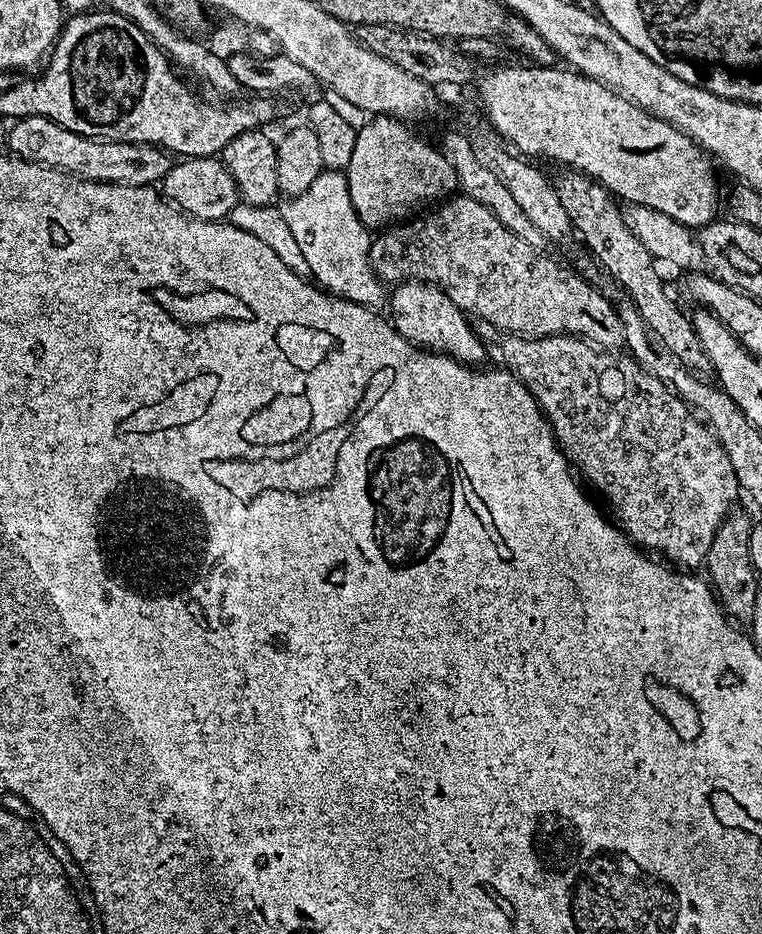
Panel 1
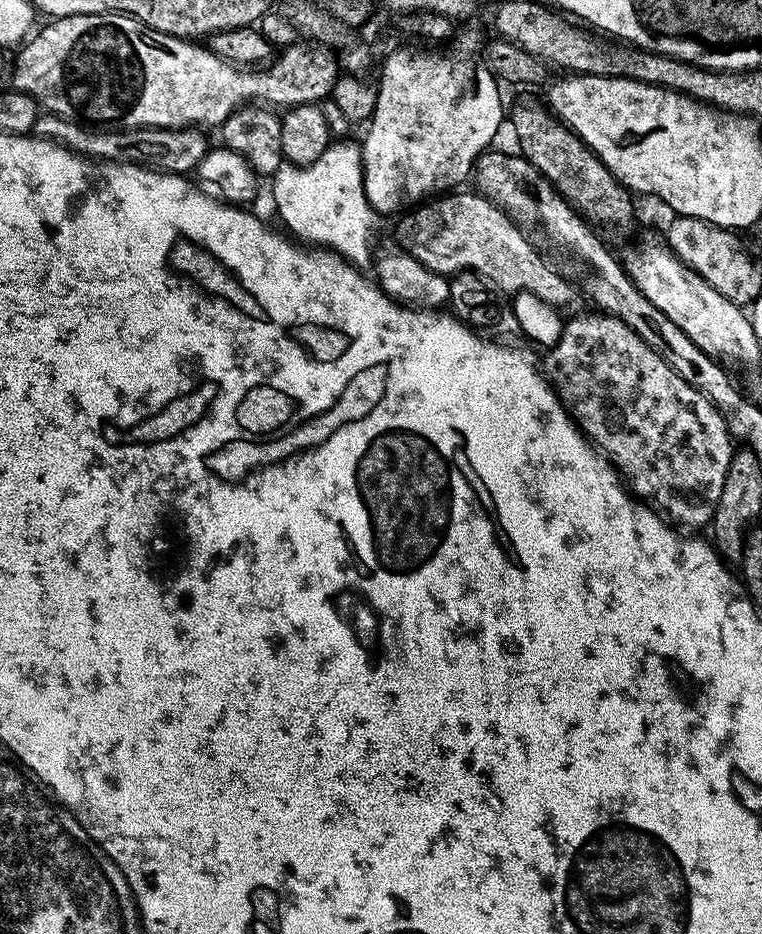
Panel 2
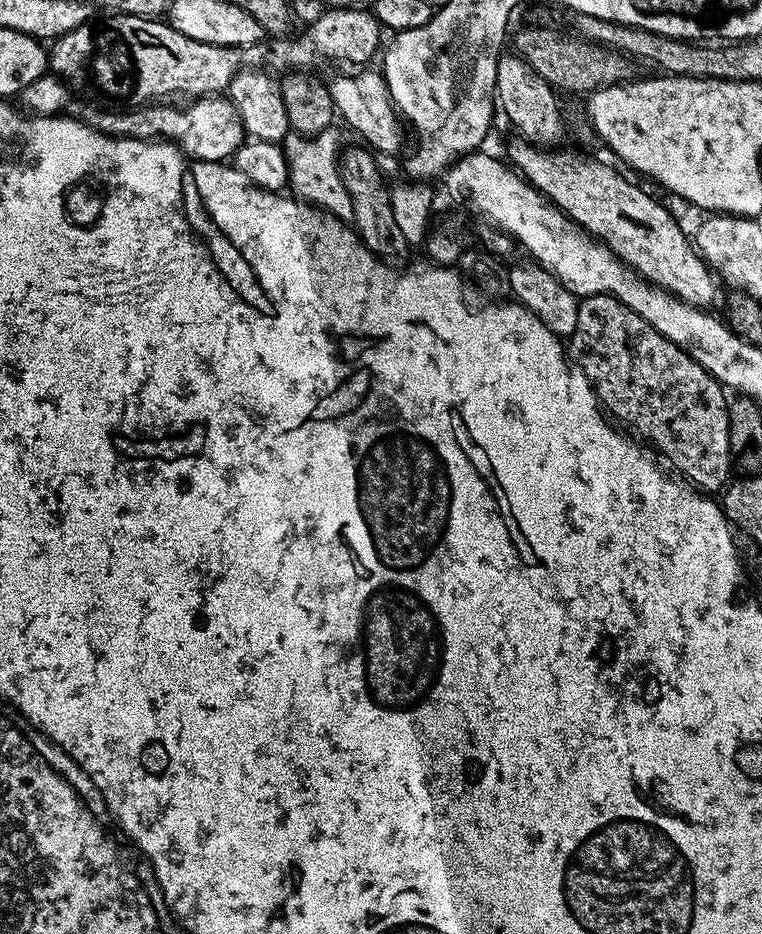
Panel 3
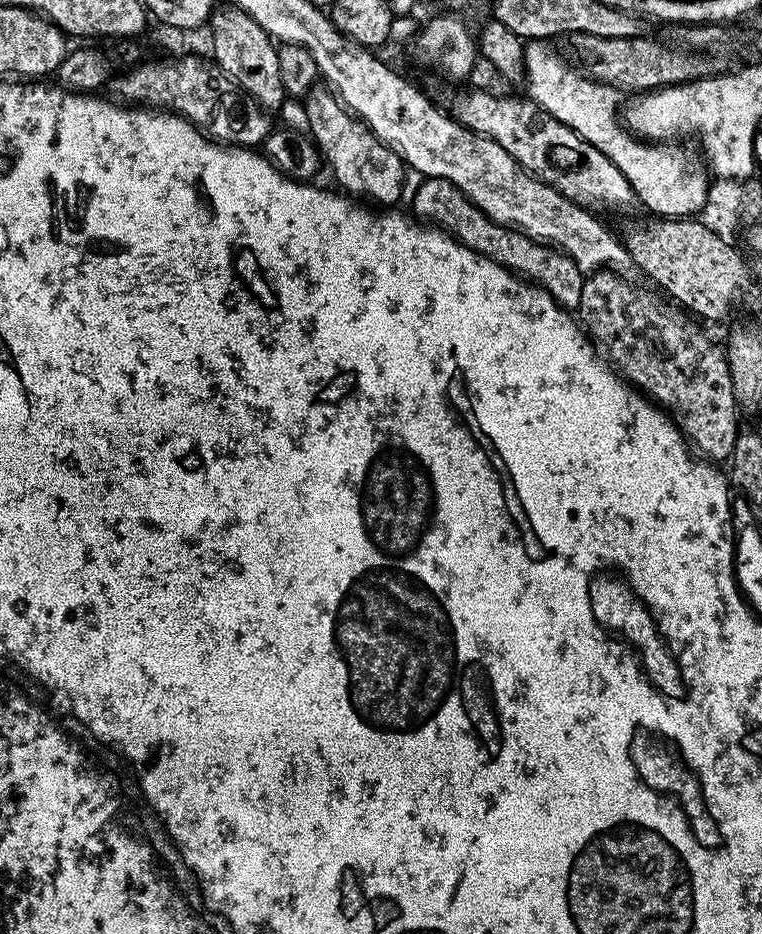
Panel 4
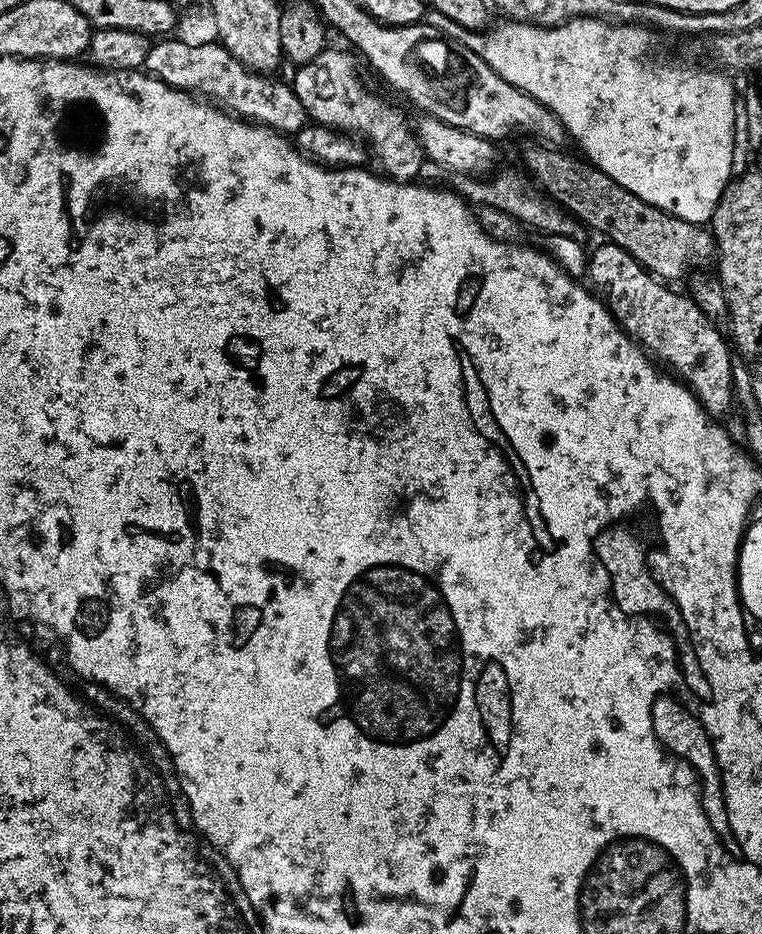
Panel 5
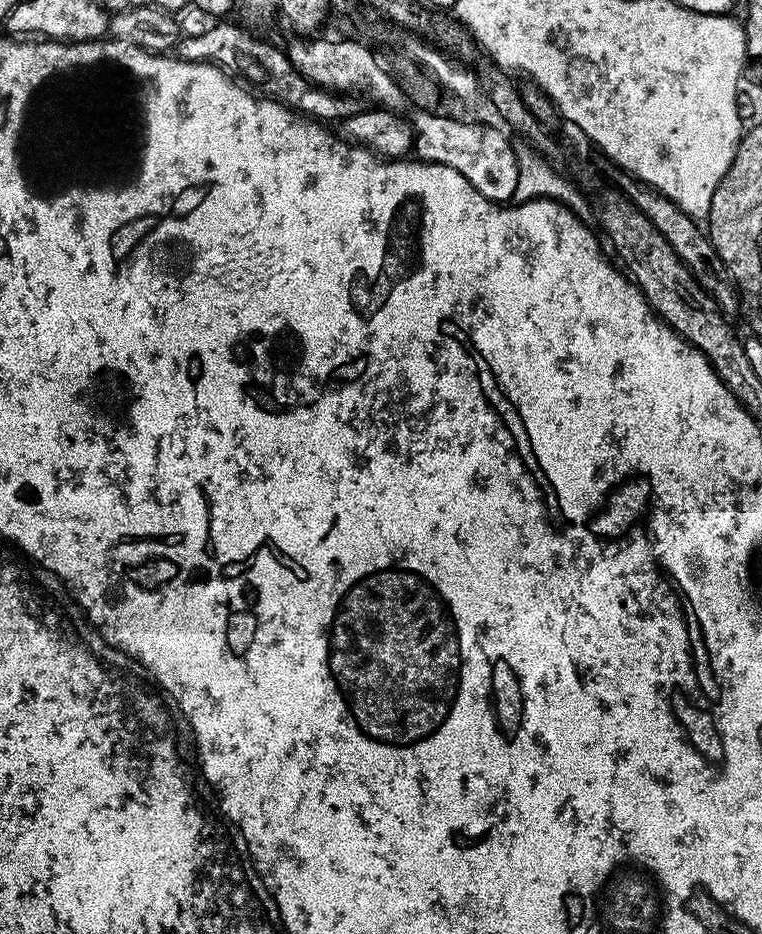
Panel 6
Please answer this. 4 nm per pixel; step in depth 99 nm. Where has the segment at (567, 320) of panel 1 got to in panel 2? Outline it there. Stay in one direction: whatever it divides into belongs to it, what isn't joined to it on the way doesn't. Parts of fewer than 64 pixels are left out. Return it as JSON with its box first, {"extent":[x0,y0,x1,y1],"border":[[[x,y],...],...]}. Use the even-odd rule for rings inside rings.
{"extent":[395,190,578,310],"border":[[[464,190],[429,199],[405,211],[397,219],[401,220],[396,224],[395,243],[441,276],[451,278],[457,272],[477,272],[501,293],[529,291],[559,310],[570,307],[578,297],[577,285],[559,276],[536,253],[535,246],[519,232],[517,221],[487,195],[460,191]]]}

